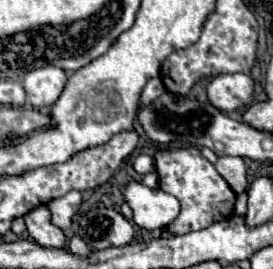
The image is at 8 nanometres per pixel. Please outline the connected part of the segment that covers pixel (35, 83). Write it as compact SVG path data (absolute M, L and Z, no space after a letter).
M46 65L24 75L24 91L28 103L34 107L50 107L66 85L66 73L58 67Z

